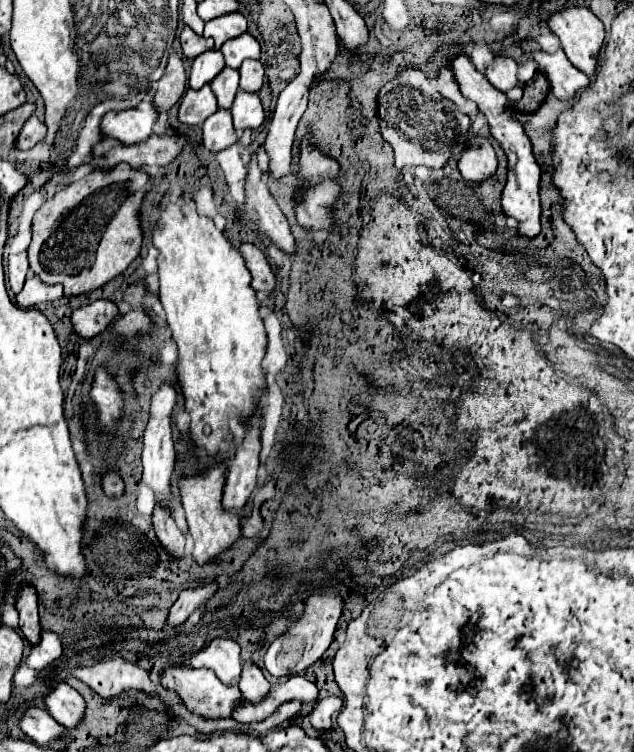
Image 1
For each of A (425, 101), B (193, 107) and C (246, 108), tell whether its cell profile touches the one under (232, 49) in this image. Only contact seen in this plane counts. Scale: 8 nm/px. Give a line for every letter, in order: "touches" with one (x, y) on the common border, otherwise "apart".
A: apart
B: apart
C: apart

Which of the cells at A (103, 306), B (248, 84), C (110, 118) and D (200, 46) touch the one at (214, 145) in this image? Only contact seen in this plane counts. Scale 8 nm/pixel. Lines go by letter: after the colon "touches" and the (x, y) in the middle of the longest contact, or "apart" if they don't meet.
A: apart
B: apart
C: apart
D: apart

